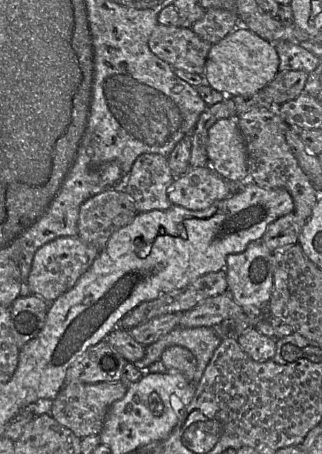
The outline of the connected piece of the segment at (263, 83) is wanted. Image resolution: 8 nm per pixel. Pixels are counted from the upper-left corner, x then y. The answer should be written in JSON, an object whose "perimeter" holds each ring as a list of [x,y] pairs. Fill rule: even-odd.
{"perimeter":[[[235,28],[212,45],[205,63],[206,84],[227,96],[254,95],[263,90],[279,73],[275,45],[248,29]]]}

